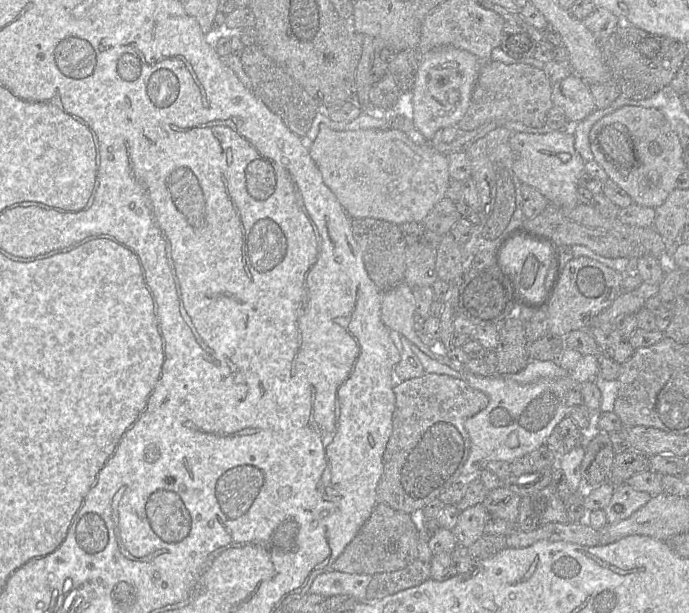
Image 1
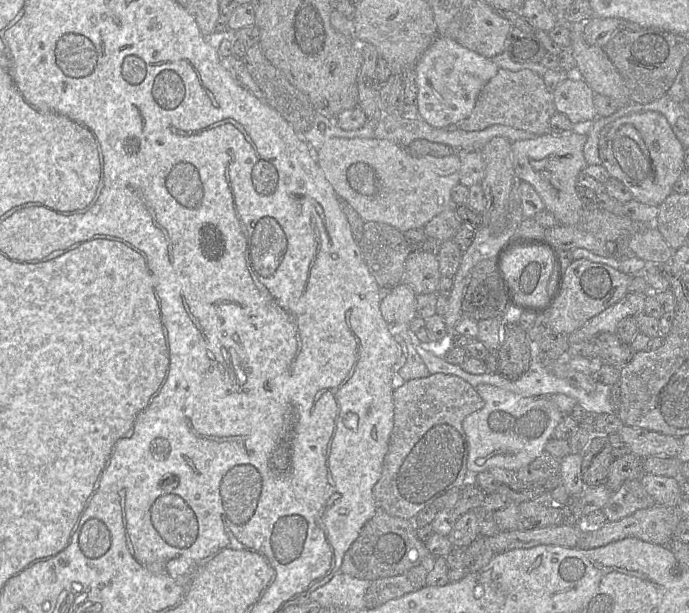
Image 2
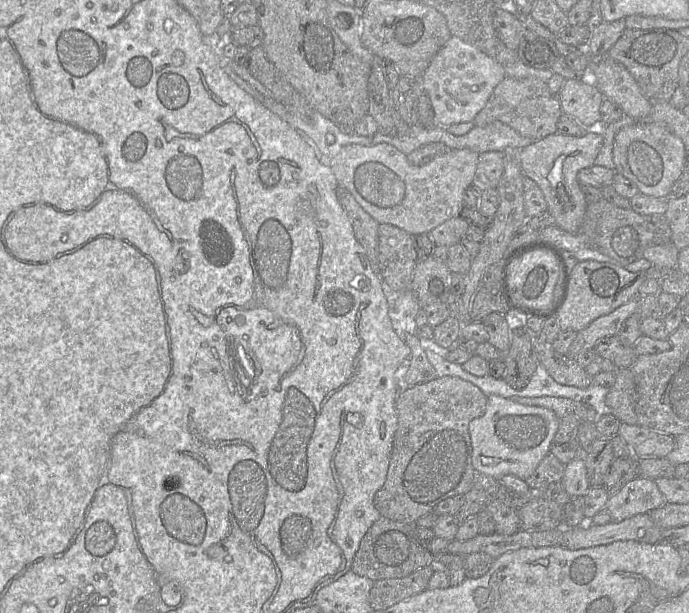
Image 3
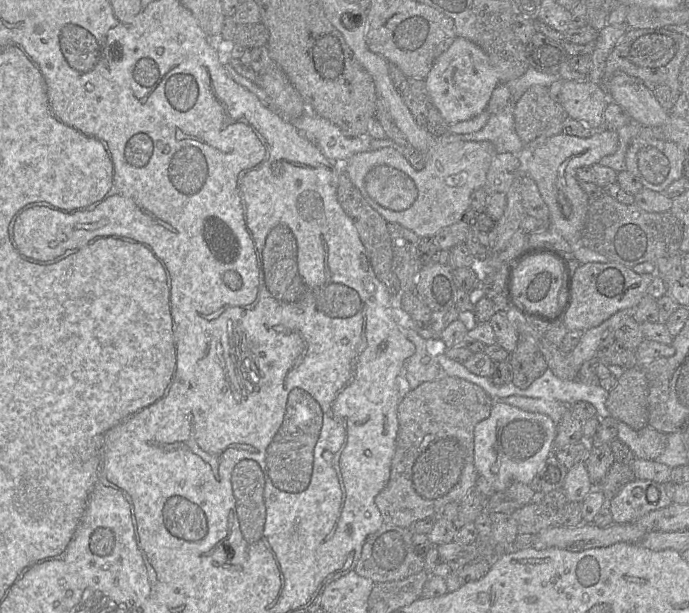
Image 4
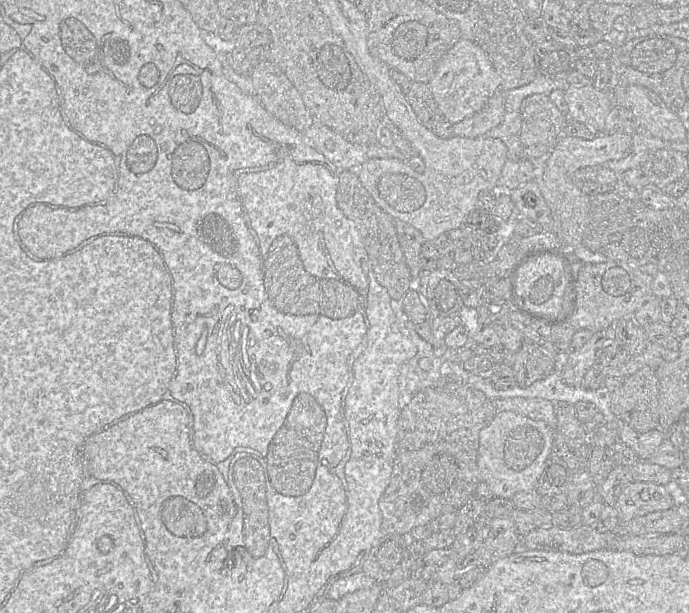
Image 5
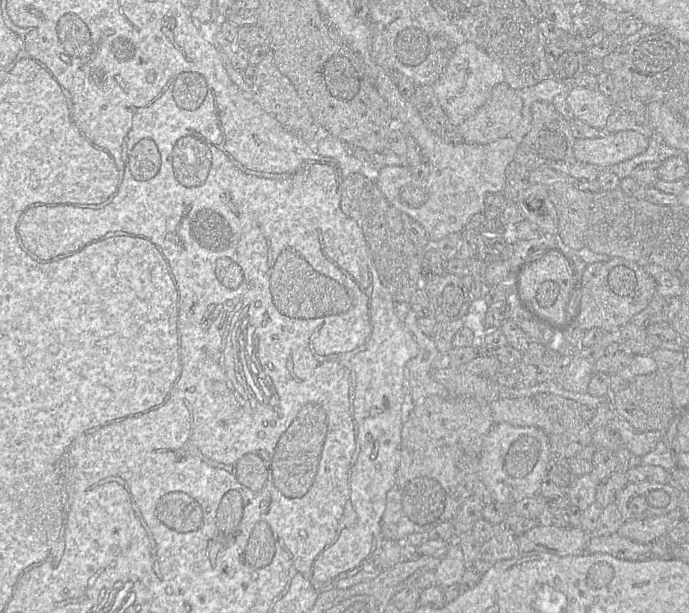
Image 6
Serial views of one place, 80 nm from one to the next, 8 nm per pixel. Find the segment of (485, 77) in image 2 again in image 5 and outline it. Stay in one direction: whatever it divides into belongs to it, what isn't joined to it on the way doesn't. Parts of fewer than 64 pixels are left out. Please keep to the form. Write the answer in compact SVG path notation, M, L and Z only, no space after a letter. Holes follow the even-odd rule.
M462 38L441 58L428 85L440 115L453 125L478 113L501 90L500 77L487 54L476 43Z

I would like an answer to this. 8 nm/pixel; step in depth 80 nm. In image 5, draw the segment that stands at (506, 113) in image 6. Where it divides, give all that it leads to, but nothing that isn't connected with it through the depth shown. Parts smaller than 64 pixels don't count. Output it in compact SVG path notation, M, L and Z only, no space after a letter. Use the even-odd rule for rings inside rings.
M499 90L488 100L482 110L453 125L454 136L482 137L487 131L500 124L504 112L504 93Z

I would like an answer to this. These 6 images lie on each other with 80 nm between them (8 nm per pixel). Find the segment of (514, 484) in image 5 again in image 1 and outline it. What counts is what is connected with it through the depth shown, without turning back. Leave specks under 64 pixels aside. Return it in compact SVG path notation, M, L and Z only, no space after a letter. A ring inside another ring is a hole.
M437 350L434 356L427 354L430 358L449 366L450 368L465 373L465 382L478 391L483 392L488 397L488 405L474 416L468 418L464 427L470 440L470 450L468 458L462 468L462 472L455 483L468 485L472 479L476 479L479 473L485 469L487 463L491 461L512 461L536 450L544 445L545 440L555 431L559 422L569 415L569 409L565 405L565 395L571 389L578 389L579 385L594 381L597 377L597 356L582 355L576 366L567 371L567 375L558 379L540 379L529 384L519 384L510 378L500 375L477 376L465 370L465 364L454 363L450 360L445 350Z

